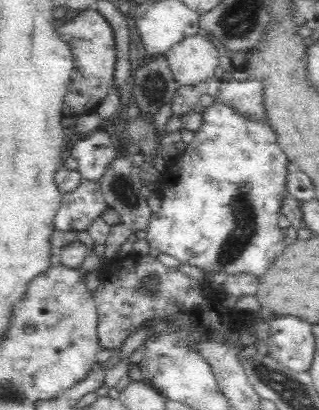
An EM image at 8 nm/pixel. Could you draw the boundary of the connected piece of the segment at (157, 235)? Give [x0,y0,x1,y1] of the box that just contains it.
[145,102,295,276]

